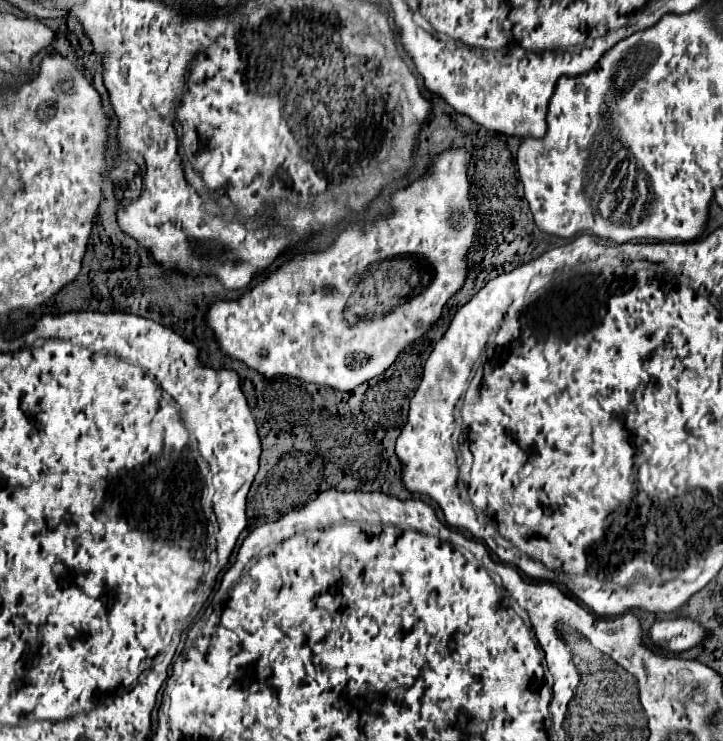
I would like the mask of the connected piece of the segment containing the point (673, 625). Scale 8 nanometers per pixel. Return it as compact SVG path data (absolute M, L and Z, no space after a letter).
M673 619L673 621L655 621L649 629L649 639L653 647L661 651L681 653L691 649L703 639L705 631L699 623L691 619Z

